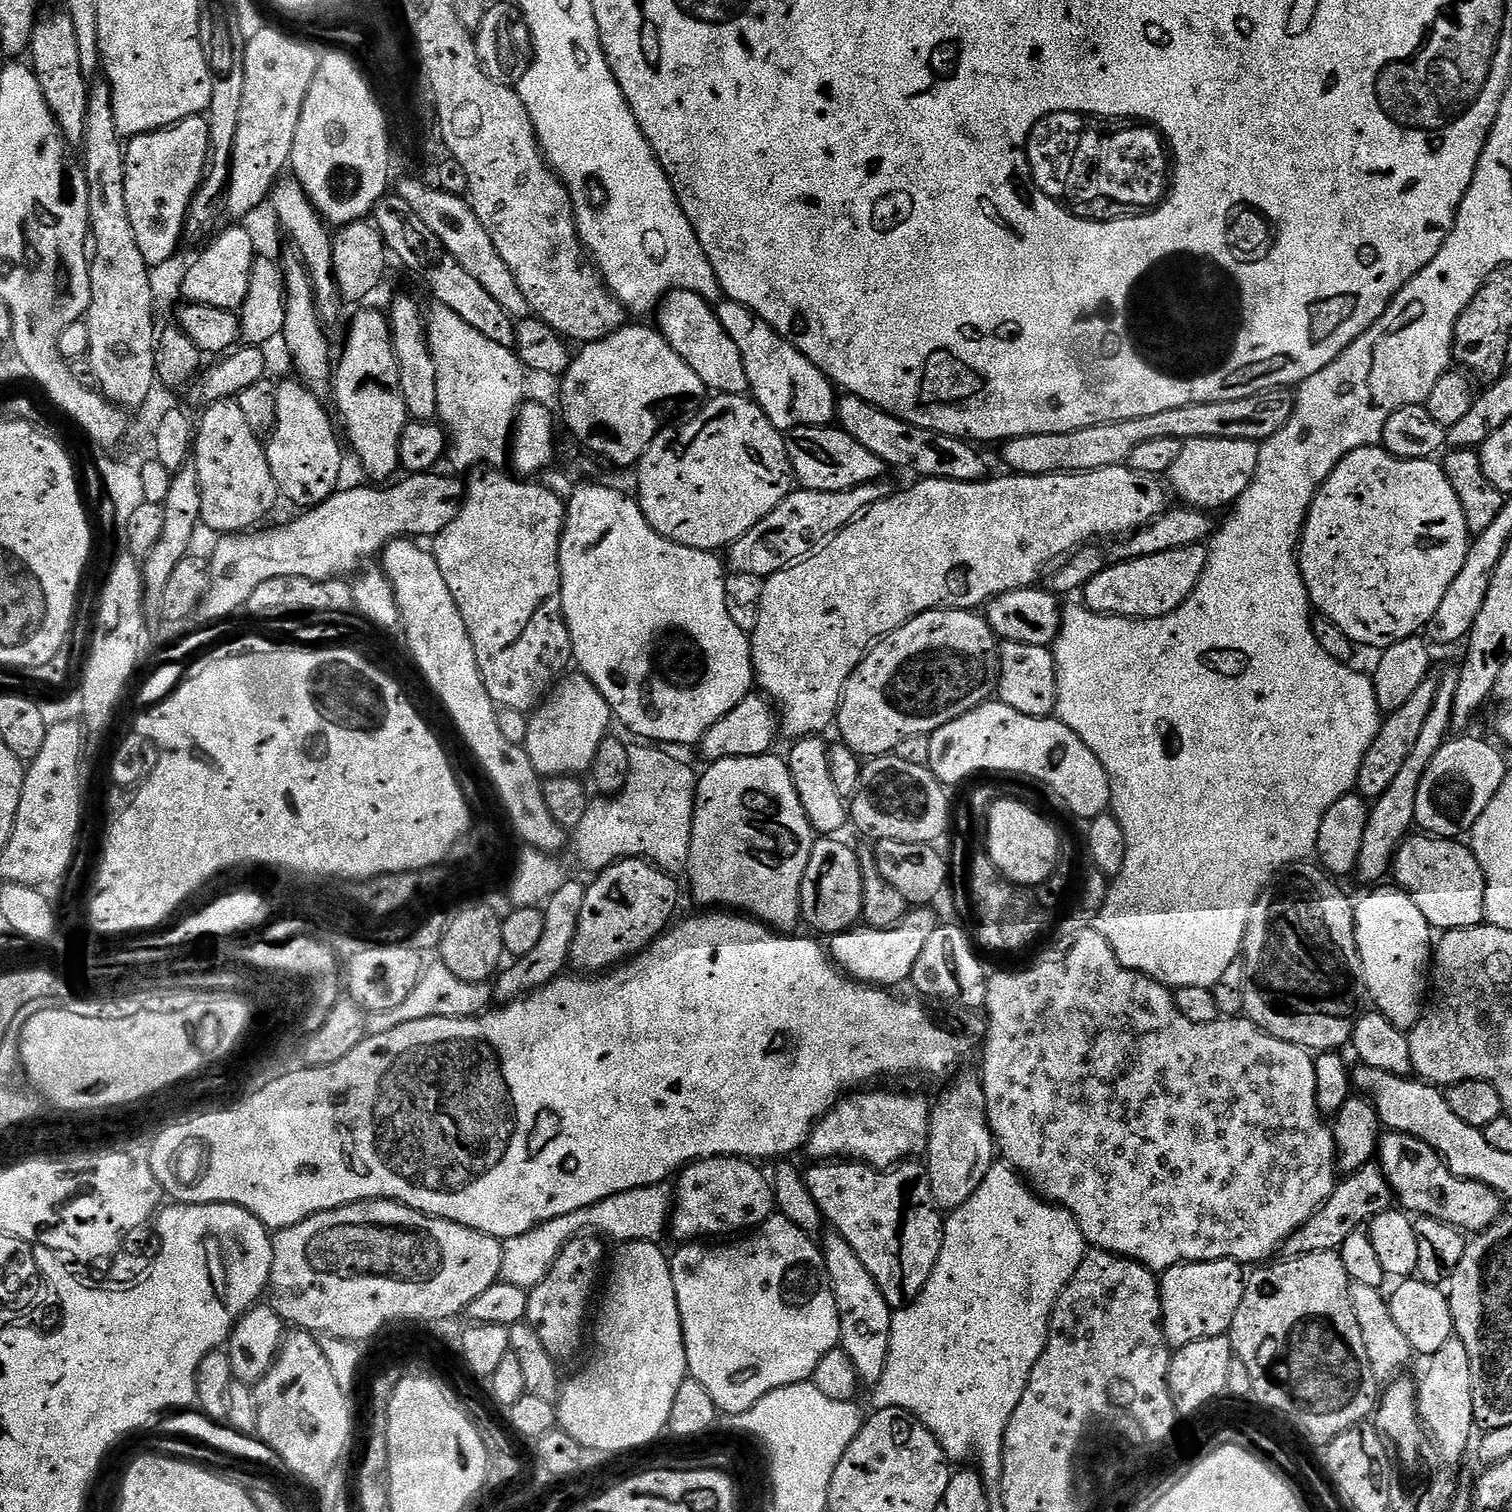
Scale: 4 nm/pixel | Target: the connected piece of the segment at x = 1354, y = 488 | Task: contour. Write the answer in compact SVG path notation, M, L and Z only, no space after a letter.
M1369 446L1346 454L1346 458L1342 458L1342 462L1334 466L1324 485L1316 491L1316 497L1304 523L1304 532L1300 535L1298 559L1300 573L1313 609L1330 622L1334 622L1334 626L1338 626L1338 630L1342 630L1342 634L1346 634L1346 638L1350 638L1353 645L1365 644L1368 648L1383 650L1427 629L1430 618L1434 618L1446 590L1450 590L1450 582L1458 578L1458 570L1462 570L1462 562L1466 562L1469 543L1470 533L1466 526L1466 514L1462 514L1462 502L1458 502L1458 494L1454 494L1450 478L1446 478L1443 467L1435 459L1400 460L1397 456L1390 455L1382 446Z

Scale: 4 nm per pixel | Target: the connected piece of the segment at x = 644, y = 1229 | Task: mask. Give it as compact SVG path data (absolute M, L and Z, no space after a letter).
M665 1182L651 1184L638 1190L626 1190L588 1208L574 1210L574 1214L562 1214L562 1218L550 1218L550 1222L542 1222L526 1230L526 1234L509 1236L503 1241L504 1253L500 1280L505 1284L513 1284L529 1290L538 1287L546 1278L550 1268L554 1266L564 1245L575 1240L577 1236L588 1233L599 1234L601 1237L609 1236L610 1239L616 1240L615 1242L659 1241L661 1239L659 1236L669 1231L670 1213L673 1207L674 1188L671 1183Z

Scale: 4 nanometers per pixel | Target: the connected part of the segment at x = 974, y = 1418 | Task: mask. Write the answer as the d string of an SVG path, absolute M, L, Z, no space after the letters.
M993 1162L990 1166L990 1170L986 1174L986 1178L982 1182L982 1186L978 1186L978 1190L974 1190L974 1194L970 1194L970 1198L966 1198L966 1202L962 1202L962 1206L951 1209L947 1213L944 1222L944 1245L942 1250L938 1254L938 1262L934 1266L934 1270L930 1274L930 1278L926 1282L926 1286L916 1296L916 1299L911 1304L907 1304L905 1308L897 1308L892 1313L892 1325L890 1326L890 1346L888 1347L888 1357L886 1358L886 1366L884 1367L884 1373L882 1378L876 1385L871 1389L872 1392L872 1408L879 1410L882 1408L904 1408L914 1418L918 1418L918 1422L922 1422L922 1426L926 1426L926 1430L930 1430L934 1434L934 1438L942 1446L944 1455L948 1457L949 1461L956 1462L956 1460L964 1460L960 1462L968 1462L972 1455L976 1455L975 1463L978 1465L979 1475L983 1476L985 1485L996 1486L999 1485L1000 1479L1002 1478L1002 1470L1004 1469L1004 1431L1006 1426L1010 1422L1010 1418L1014 1414L1014 1410L1018 1406L1018 1402L1022 1402L1022 1394L1026 1390L1026 1382L1030 1378L1030 1374L1034 1370L1034 1366L1038 1362L1038 1358L1042 1358L1042 1350L1046 1346L1048 1341L1048 1323L1052 1317L1052 1311L1054 1306L1058 1302L1058 1298L1062 1294L1064 1287L1070 1282L1070 1278L1078 1270L1078 1266L1084 1260L1084 1254L1086 1251L1086 1241L1082 1230L1078 1226L1078 1222L1073 1218L1072 1215L1066 1211L1065 1208L1061 1208L1059 1204L1053 1204L1043 1198L1041 1198L1029 1185L1026 1183L1023 1176L1016 1171L1015 1168L1010 1164L1003 1162Z

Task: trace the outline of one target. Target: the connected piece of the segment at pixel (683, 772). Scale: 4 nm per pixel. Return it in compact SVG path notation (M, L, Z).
M656 746L629 747L630 778L620 795L611 798L596 798L591 801L582 822L571 833L570 844L576 847L576 856L589 868L592 874L609 868L616 860L639 858L663 868L669 874L685 871L690 854L692 837L692 819L696 805L697 773L692 773L680 760L671 756L671 751L661 750Z

